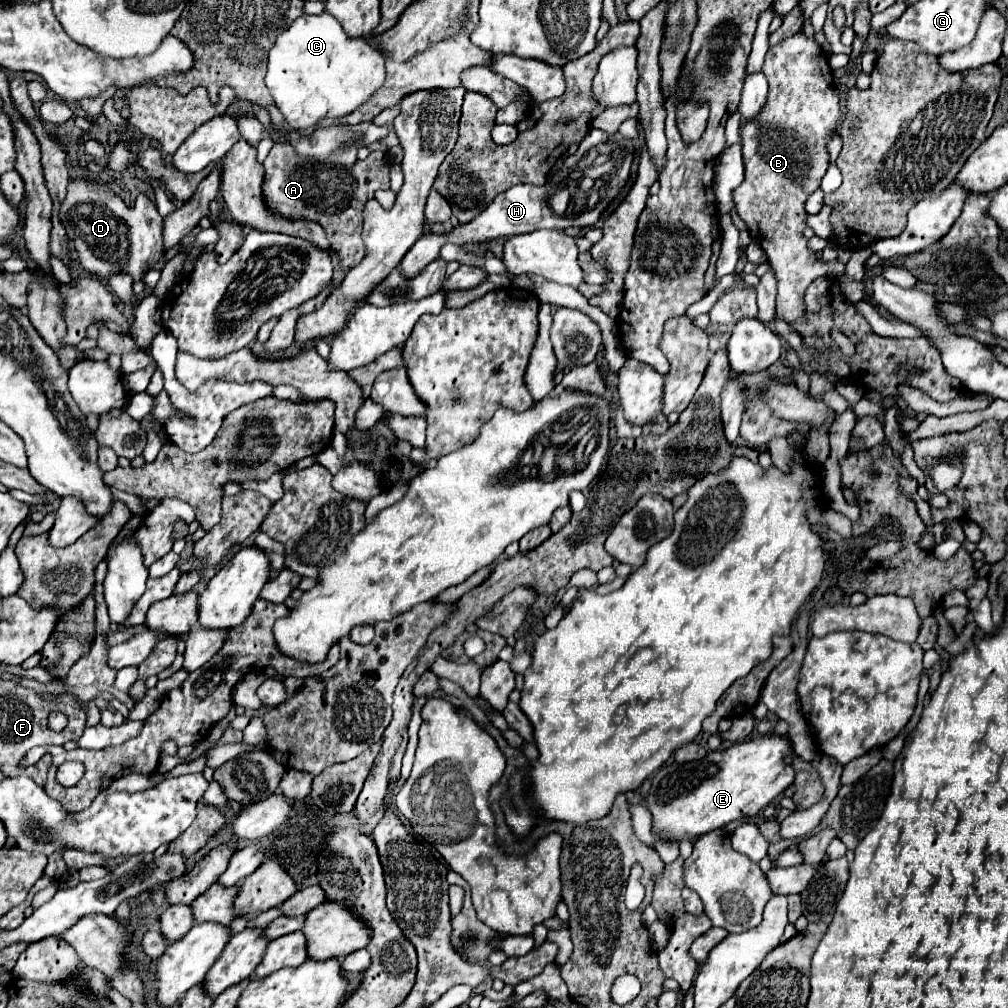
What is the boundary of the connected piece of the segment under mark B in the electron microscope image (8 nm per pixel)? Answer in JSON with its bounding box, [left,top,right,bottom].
[734,32,844,328]

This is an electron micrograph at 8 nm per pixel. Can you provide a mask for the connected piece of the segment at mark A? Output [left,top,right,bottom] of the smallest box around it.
[264,144,390,270]

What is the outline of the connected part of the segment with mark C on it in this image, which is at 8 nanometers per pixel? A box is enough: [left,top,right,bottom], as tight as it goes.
[266,12,384,130]

